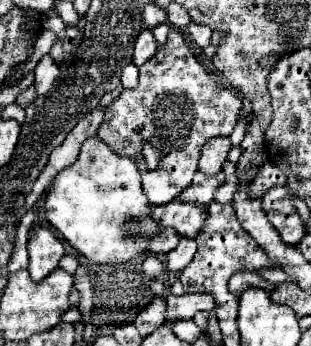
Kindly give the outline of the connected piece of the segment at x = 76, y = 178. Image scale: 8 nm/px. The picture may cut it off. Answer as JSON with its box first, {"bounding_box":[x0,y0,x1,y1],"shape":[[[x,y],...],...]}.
{"bounding_box":[46,137,160,263],"shape":[[[98,137],[84,141],[80,159],[54,177],[46,195],[46,219],[50,225],[56,227],[79,254],[94,263],[126,263],[146,253],[148,241],[160,231],[148,211],[150,205],[140,191],[136,163],[114,153]]]}

